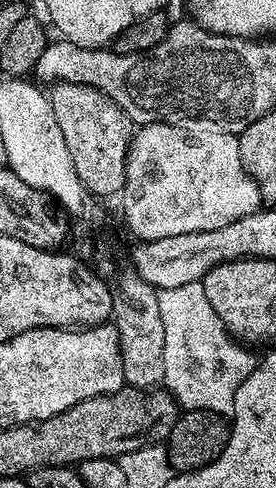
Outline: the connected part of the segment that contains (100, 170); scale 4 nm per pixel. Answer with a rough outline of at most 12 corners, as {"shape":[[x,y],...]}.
{"shape":[[59,81],[48,96],[76,174],[121,194],[132,122],[100,91]]}

